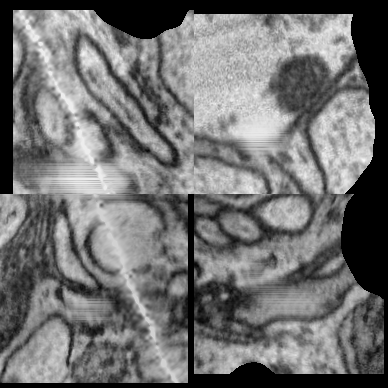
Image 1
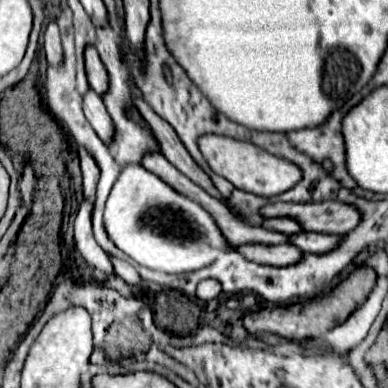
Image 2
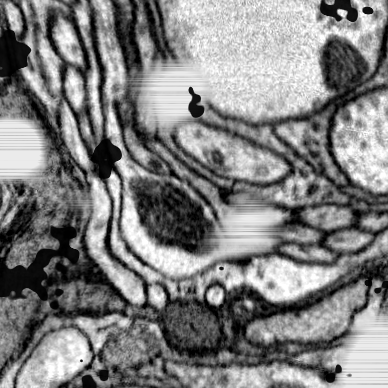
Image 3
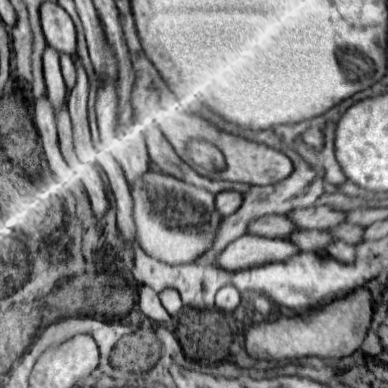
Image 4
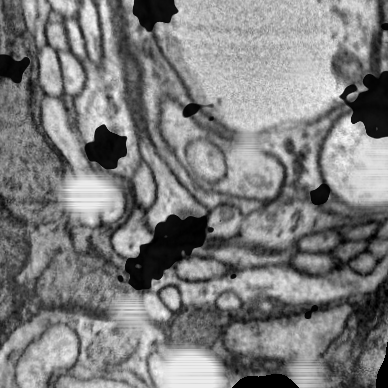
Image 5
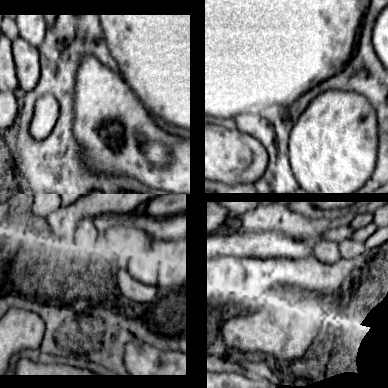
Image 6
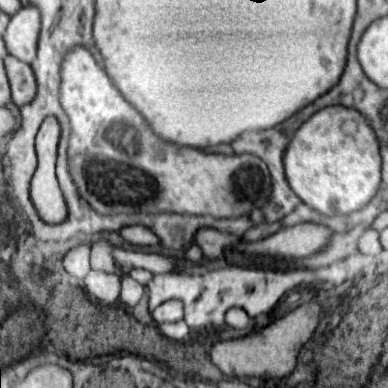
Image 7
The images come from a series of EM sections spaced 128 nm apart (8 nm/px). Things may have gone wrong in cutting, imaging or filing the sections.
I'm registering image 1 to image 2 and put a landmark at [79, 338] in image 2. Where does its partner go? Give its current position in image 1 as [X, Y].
[60, 367]

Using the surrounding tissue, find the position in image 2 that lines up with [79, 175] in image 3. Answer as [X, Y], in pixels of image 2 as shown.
[77, 168]

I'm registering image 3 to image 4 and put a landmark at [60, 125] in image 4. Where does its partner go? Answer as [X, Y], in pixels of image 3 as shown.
[67, 122]

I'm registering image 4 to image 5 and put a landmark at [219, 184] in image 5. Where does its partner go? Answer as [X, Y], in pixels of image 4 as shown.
[216, 179]

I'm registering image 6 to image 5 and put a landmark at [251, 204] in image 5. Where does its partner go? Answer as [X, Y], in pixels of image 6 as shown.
[240, 181]

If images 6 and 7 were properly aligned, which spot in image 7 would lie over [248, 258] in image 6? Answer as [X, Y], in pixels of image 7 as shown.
[253, 271]

